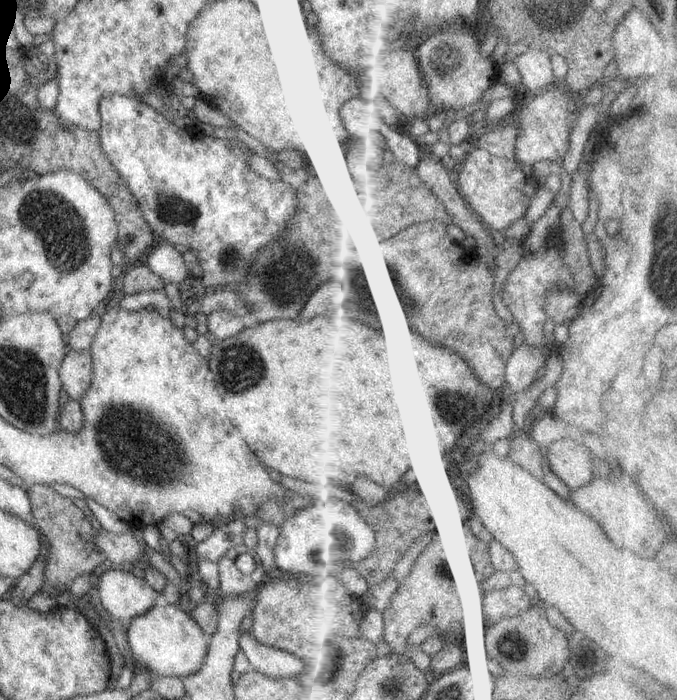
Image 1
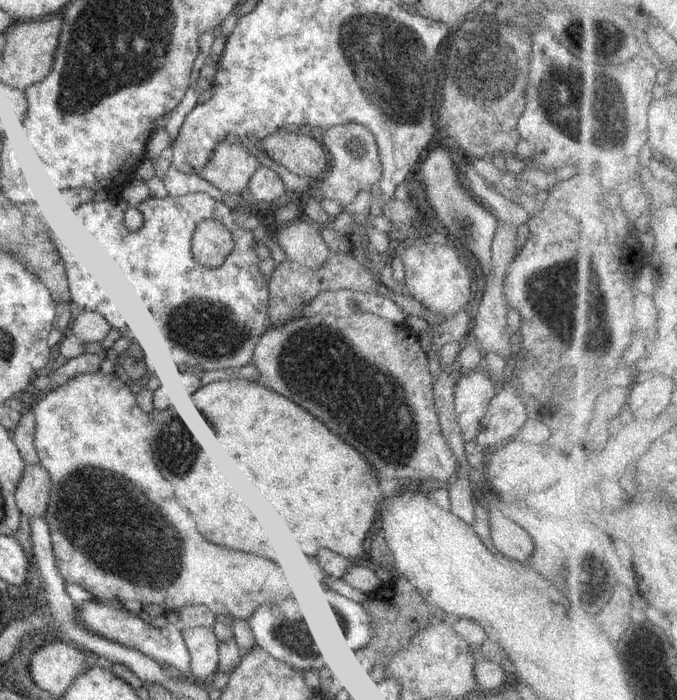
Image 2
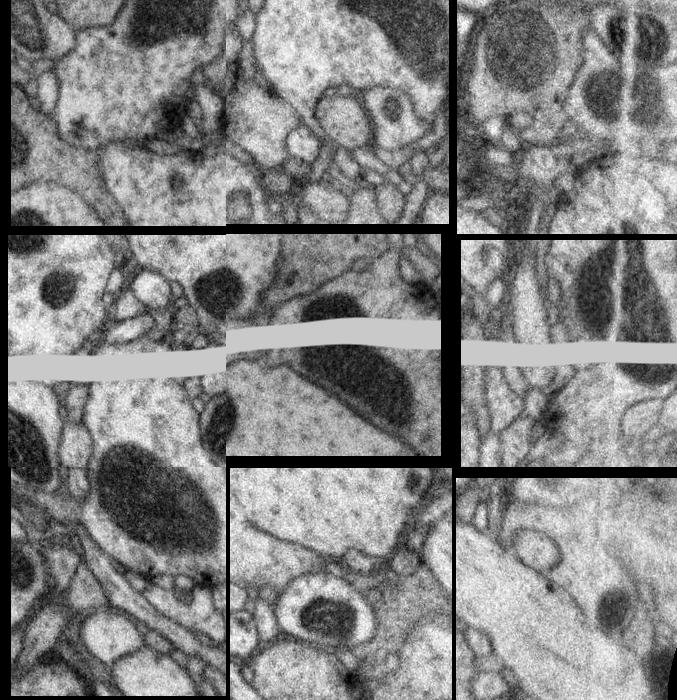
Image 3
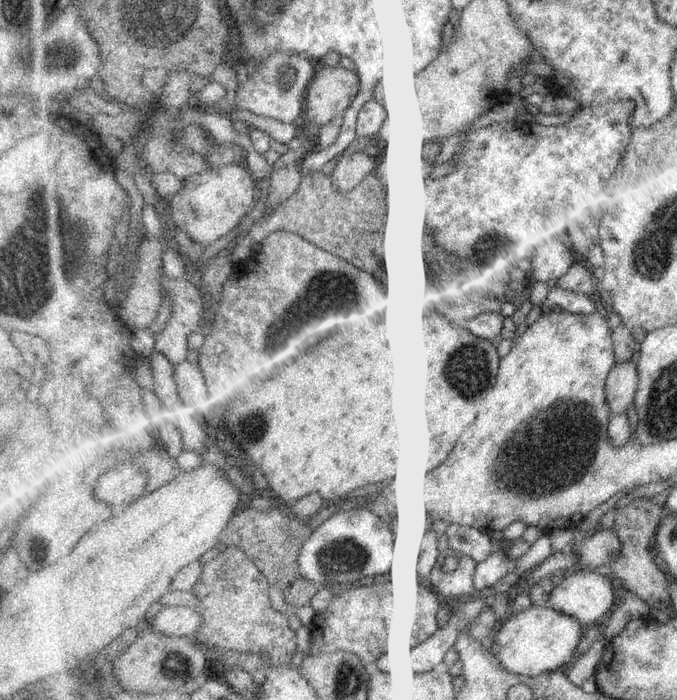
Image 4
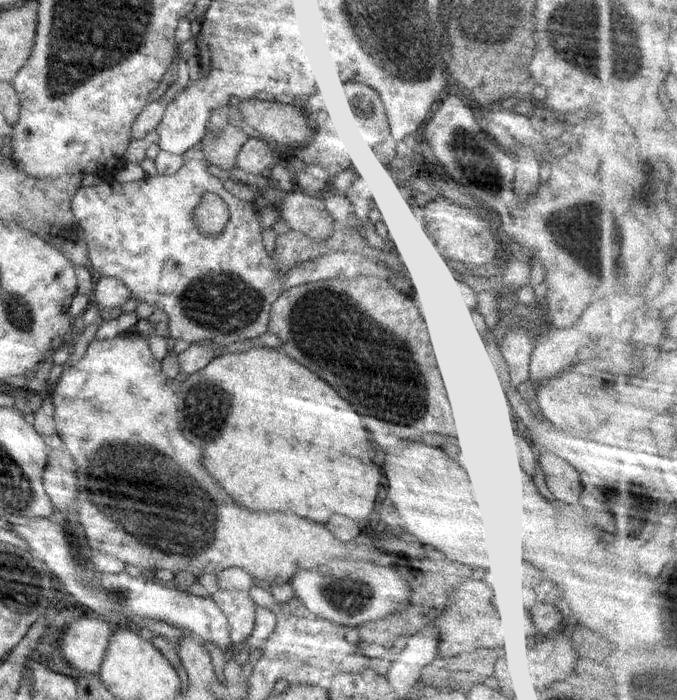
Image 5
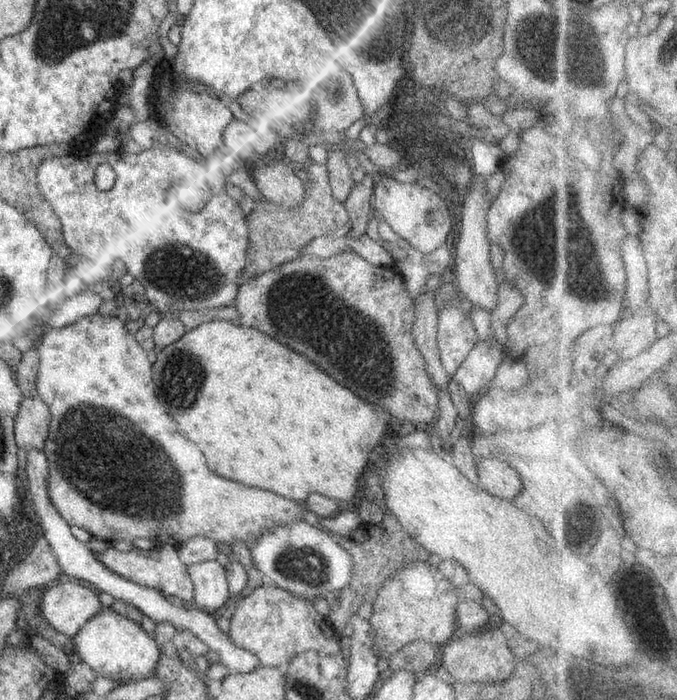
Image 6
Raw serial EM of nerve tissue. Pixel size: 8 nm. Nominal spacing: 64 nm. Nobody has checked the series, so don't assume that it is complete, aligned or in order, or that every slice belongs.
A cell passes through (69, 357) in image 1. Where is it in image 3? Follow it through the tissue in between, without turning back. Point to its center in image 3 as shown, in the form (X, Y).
(76, 447)

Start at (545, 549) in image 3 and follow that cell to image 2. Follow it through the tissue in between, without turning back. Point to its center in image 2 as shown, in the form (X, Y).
(515, 544)

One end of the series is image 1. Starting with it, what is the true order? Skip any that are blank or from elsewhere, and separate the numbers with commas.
1, 4, 3, 6, 2, 5

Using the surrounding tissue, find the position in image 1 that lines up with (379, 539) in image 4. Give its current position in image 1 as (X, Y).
(295, 538)

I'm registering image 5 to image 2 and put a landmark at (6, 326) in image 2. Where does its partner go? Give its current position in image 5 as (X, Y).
(28, 302)

